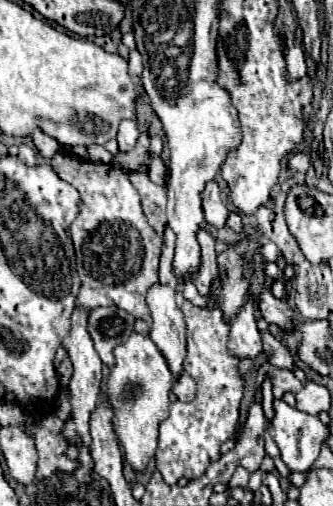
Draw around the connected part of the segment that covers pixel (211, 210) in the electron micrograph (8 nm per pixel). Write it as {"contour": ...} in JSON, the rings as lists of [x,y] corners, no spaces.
{"contour":[[[209,181],[205,191],[203,191],[203,211],[205,211],[205,219],[207,223],[215,225],[215,227],[223,227],[229,215],[227,205],[221,201],[221,193],[215,181]]]}

